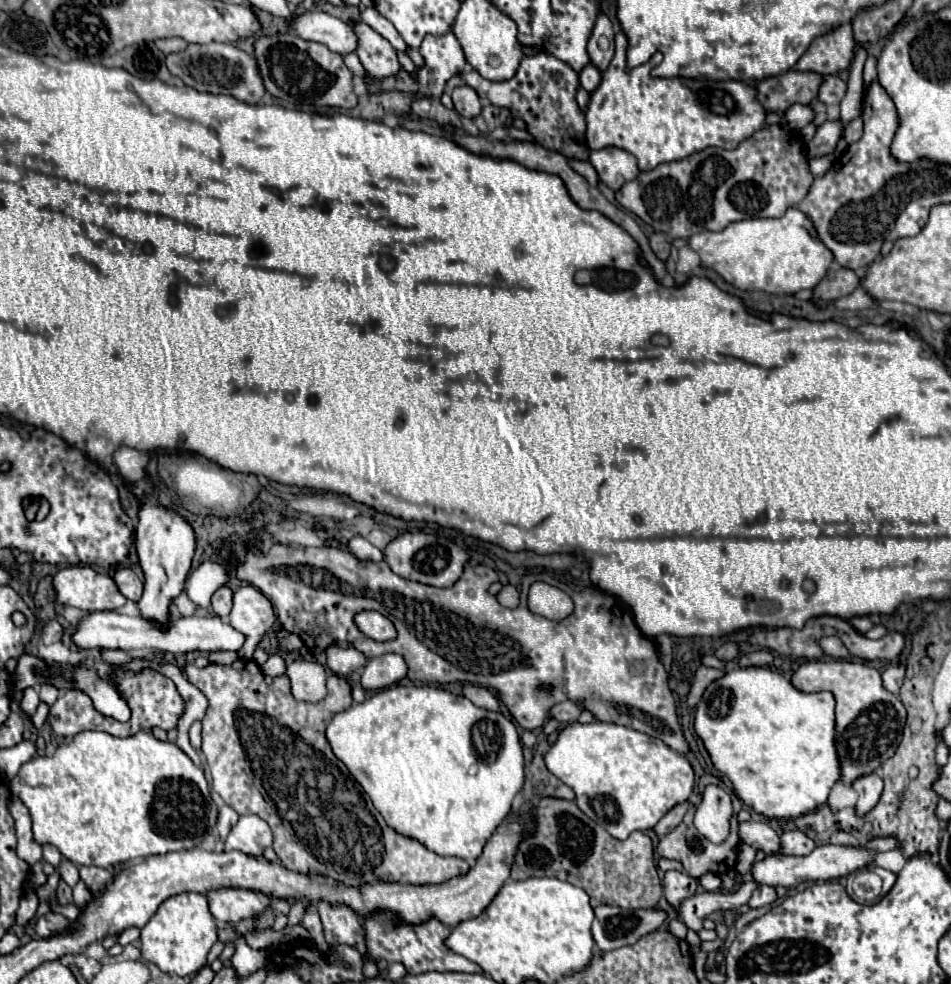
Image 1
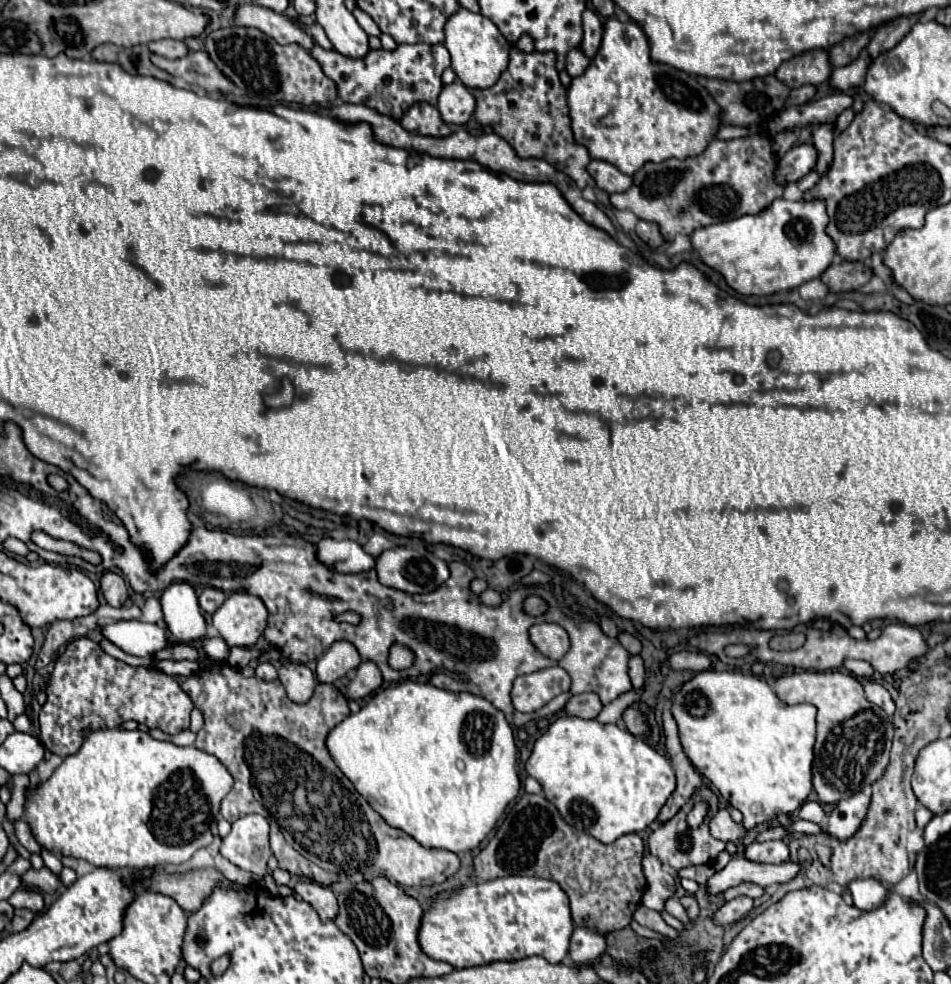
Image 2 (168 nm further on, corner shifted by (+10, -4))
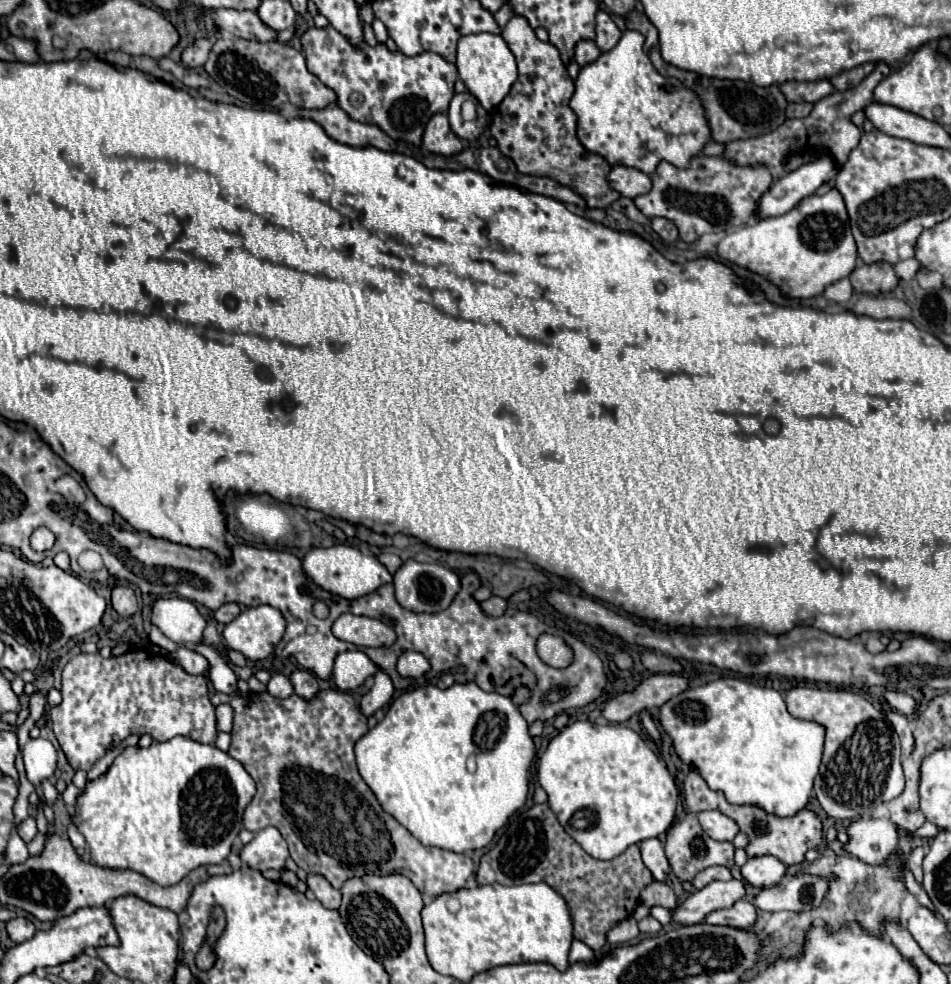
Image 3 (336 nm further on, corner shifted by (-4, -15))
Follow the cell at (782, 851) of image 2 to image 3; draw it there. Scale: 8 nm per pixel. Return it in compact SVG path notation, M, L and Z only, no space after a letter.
M760 856L760 858L750 858L740 868L740 874L748 886L770 888L784 878L786 868L788 866L782 864L780 860L776 860L774 856Z

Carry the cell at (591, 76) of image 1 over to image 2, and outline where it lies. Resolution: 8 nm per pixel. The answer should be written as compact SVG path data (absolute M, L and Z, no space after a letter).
M572 49L566 57L566 71L570 77L580 77L588 65L590 65L590 59L584 57L580 49Z

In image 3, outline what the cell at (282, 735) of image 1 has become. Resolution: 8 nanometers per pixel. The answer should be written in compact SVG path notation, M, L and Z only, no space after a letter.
M328 688L328 690L320 690L312 700L304 700L296 694L292 694L290 698L274 698L270 696L268 692L264 694L250 694L248 700L244 700L240 694L236 696L228 696L228 694L214 694L212 696L212 704L218 706L218 704L230 704L234 708L234 728L232 728L232 746L228 750L228 754L236 760L240 760L246 768L246 772L254 778L254 782L258 784L258 792L254 796L254 800L248 804L246 812L244 812L244 826L250 830L250 832L256 832L256 830L262 830L266 826L276 826L280 830L280 834L284 836L284 840L288 842L288 848L290 848L290 856L292 860L304 868L306 872L318 872L322 874L334 888L340 888L348 878L354 878L354 876L364 876L368 872L372 874L394 874L394 872L404 872L404 876L408 876L414 886L422 892L422 894L428 894L428 896L440 896L444 892L456 892L460 888L464 888L468 876L474 874L474 862L468 854L456 854L456 852L450 852L450 850L442 850L442 848L428 848L428 846L422 846L402 824L398 824L390 814L386 814L380 806L380 802L376 800L374 792L368 788L368 784L362 780L362 776L358 774L356 770L356 762L354 762L354 744L356 740L360 740L366 732L368 732L368 724L366 724L366 716L358 710L358 704L354 702L354 698L348 694L348 692L340 692L340 690L334 690L334 688Z

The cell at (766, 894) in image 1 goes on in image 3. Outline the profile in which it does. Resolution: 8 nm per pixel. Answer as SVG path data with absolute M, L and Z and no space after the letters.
M738 900L736 904L732 904L732 908L710 912L704 918L704 922L706 924L728 924L734 928L750 930L756 922L756 908L754 908L754 904L750 904L746 900Z

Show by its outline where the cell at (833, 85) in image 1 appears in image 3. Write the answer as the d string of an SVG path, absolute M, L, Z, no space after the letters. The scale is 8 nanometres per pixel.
M798 102L798 104L788 104L786 108L786 118L804 118L810 114L814 106L808 102Z

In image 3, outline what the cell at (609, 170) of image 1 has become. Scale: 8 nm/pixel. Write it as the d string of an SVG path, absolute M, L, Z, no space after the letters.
M614 166L608 176L608 182L626 198L636 198L652 188L652 180L648 174L628 166Z

